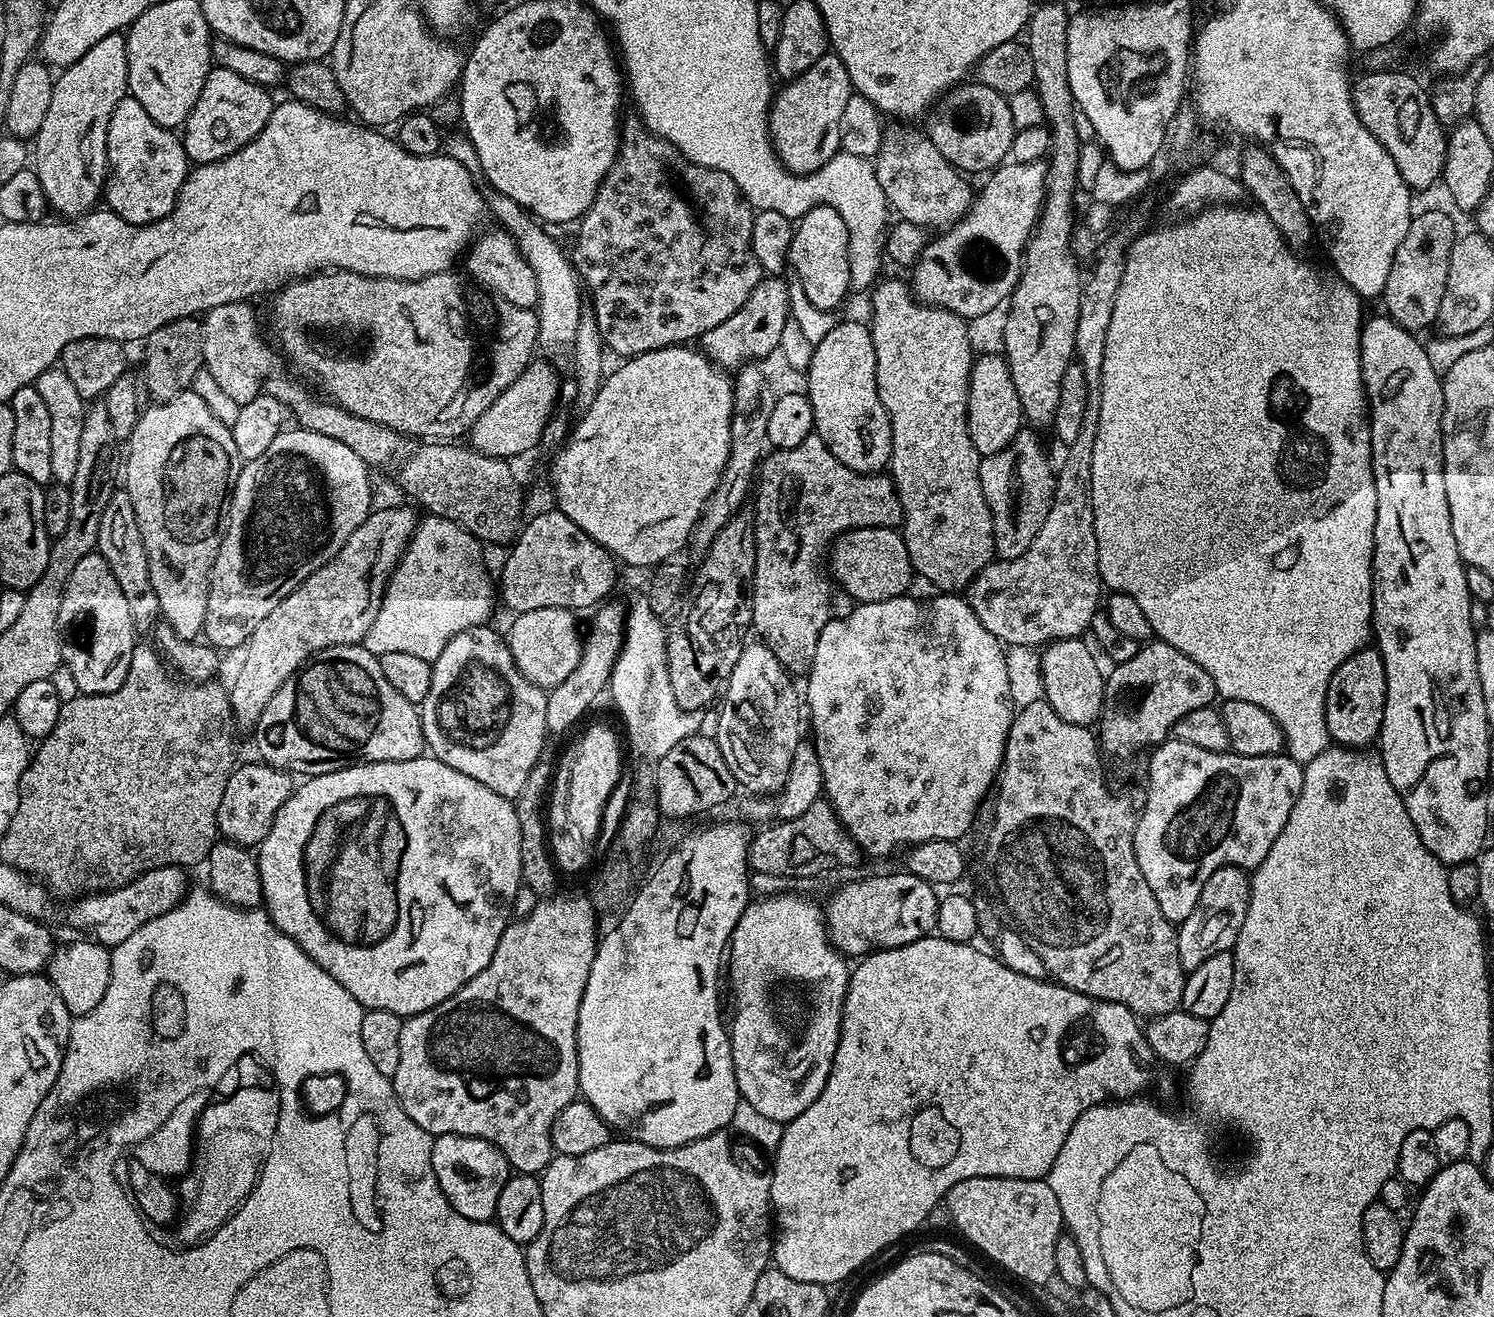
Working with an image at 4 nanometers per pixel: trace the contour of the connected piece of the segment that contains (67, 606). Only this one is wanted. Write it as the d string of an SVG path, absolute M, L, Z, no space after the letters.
M99 551L86 554L86 558L74 566L74 574L70 574L70 582L66 582L60 618L66 625L63 667L72 675L75 691L97 696L118 690L130 670L138 633L134 618L130 618L130 605L122 594L122 586L118 586L114 570L106 566L106 558L102 558Z

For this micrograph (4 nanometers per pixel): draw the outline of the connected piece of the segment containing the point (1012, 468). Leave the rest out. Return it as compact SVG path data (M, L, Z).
M1021 430L1010 446L980 461L982 494L986 498L986 506L990 506L996 556L1000 560L1013 560L1026 554L1038 530L1042 530L1046 514L1050 514L1056 478L1053 465L1048 465L1048 456L1035 435L1039 436L1035 431Z

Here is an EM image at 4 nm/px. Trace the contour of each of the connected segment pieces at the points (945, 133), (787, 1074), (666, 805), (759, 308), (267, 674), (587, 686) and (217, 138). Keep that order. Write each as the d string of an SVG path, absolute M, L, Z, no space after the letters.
M961 82L945 92L927 113L926 135L930 142L956 168L965 174L991 173L1009 159L1008 151L1014 142L1017 128L1010 114L1010 99L997 90L979 82Z
M768 896L761 904L749 903L746 911L740 916L736 929L732 931L730 947L726 952L726 980L732 983L732 992L736 995L736 1009L730 1016L730 1039L732 1042L732 1061L734 1074L738 1082L740 1099L743 1103L754 1106L766 1118L774 1118L787 1122L798 1118L802 1110L806 1110L822 1093L832 1069L834 1056L840 1041L840 1023L844 1017L844 1000L848 997L848 981L850 979L850 964L843 952L832 943L830 929L826 923L825 913L812 900L804 896Z
M704 735L682 738L674 750L666 750L666 754L655 761L655 805L661 817L684 820L687 816L700 816L711 808L722 807L738 792L734 774L730 774L730 766L726 766L726 758L722 758L722 750L711 735Z
M763 277L739 310L700 337L699 347L710 361L725 370L734 370L752 360L767 358L780 345L782 329L790 319L789 307L785 279Z
M379 508L368 513L366 522L362 522L362 526L358 526L358 530L350 534L346 546L342 546L342 550L338 550L338 554L334 554L330 562L314 570L314 574L310 574L306 582L286 594L286 598L282 598L282 602L278 602L278 606L274 606L274 610L270 610L270 614L266 614L266 618L258 622L258 626L254 626L254 634L250 634L247 644L242 648L244 661L241 662L232 684L230 683L232 715L239 727L241 724L242 727L251 729L262 710L266 710L266 702L270 702L270 698L278 694L282 682L286 682L286 678L300 671L309 663L310 658L330 646L346 646L363 641L366 630L370 630L370 625L378 614L378 606L388 589L392 571L404 557L418 523L418 516L408 508Z
M604 602L591 613L592 621L588 624L588 636L583 637L584 649L578 658L578 666L574 666L574 674L566 678L557 688L547 693L546 726L554 737L563 734L567 728L572 728L584 712L592 708L592 703L600 696L600 691L609 687L612 679L612 667L618 658L621 646L624 645L624 626L626 623L626 608L623 603L612 604Z
M213 67L212 73L206 78L206 86L202 86L202 94L198 94L198 102L194 102L194 110L188 115L182 125L182 143L184 152L193 165L209 164L218 162L246 146L266 126L274 107L274 100L271 100L269 89L263 84L255 84L242 74L234 74L234 70Z

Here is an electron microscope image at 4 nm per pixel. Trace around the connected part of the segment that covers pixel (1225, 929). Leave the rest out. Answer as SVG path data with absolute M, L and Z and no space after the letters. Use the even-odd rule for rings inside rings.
M1233 864L1214 870L1202 886L1202 894L1190 910L1188 917L1178 925L1178 958L1182 962L1185 973L1194 971L1206 958L1214 958L1214 954L1235 949L1236 939L1242 930L1242 922L1246 922L1246 910L1252 893L1252 882L1249 873Z

